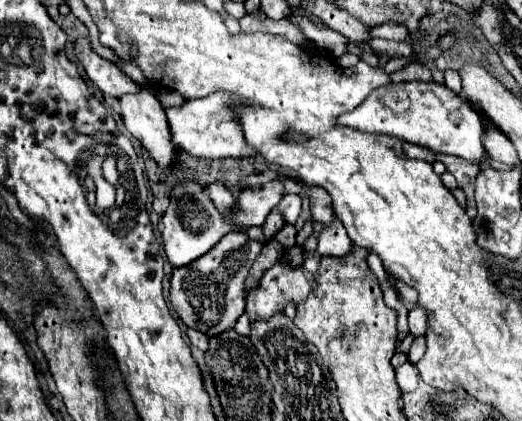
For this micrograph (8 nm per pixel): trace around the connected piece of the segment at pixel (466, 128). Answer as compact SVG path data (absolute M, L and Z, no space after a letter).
M418 80L402 82L402 84L390 82L382 88L372 90L370 96L352 112L340 114L336 118L336 124L358 128L362 132L394 136L410 144L424 146L432 152L460 156L466 160L474 160L478 164L506 168L504 164L494 164L494 160L488 160L488 156L484 154L484 148L480 144L480 138L484 132L482 116L474 108L470 108L470 104L464 98L448 90L444 84L418 82Z

